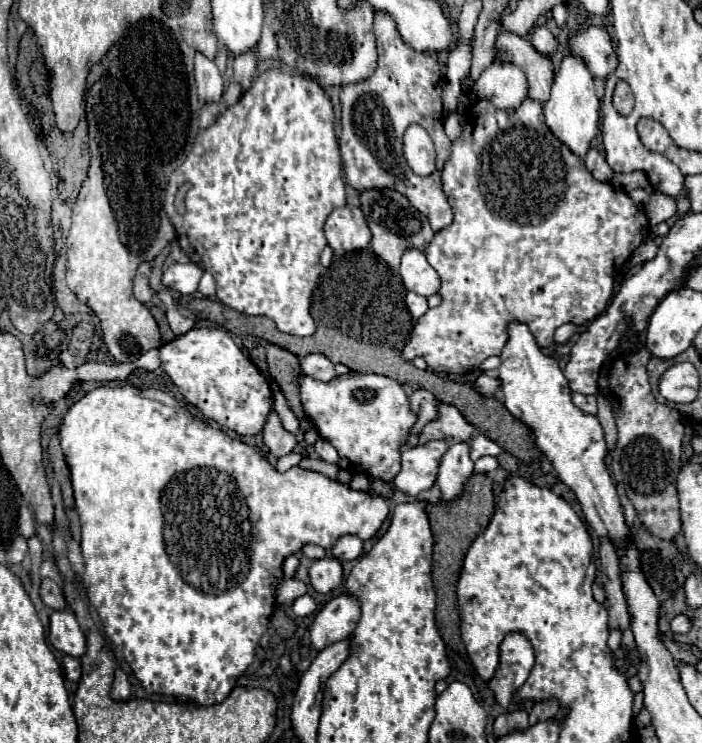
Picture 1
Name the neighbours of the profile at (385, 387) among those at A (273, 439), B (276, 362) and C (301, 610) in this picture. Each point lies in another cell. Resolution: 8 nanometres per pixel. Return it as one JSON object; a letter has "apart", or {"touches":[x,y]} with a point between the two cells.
{"A":"apart","B":{"touches":[300,397]},"C":"apart"}

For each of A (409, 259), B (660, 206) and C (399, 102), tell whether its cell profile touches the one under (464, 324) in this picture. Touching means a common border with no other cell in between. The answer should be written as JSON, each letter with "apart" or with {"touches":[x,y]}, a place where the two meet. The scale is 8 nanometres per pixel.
{"A":{"touches":[435,270]},"B":{"touches":[647,217]},"C":{"touches":[449,204]}}

